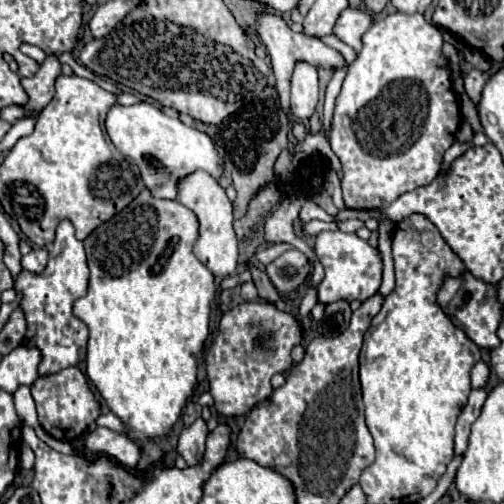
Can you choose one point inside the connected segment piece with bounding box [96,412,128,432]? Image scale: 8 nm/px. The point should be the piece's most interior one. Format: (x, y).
(109, 420)

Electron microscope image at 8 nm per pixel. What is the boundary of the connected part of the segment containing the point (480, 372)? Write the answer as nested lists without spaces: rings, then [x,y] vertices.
[[[484,360],[476,362],[474,368],[472,368],[472,388],[480,388],[488,382],[488,376],[490,376],[490,368]]]

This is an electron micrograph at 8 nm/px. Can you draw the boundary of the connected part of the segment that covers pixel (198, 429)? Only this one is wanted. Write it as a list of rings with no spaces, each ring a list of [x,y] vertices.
[[[202,418],[194,420],[194,424],[186,426],[180,434],[178,440],[178,454],[184,456],[184,460],[192,466],[198,464],[202,454],[204,454],[204,444],[206,444],[206,436],[208,436],[208,428],[206,422]]]

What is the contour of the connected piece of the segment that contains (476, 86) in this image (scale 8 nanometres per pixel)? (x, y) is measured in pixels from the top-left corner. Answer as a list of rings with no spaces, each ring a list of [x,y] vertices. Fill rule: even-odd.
[[[470,70],[470,72],[466,74],[466,78],[464,78],[464,88],[466,88],[466,94],[470,96],[470,100],[472,100],[474,104],[478,104],[480,92],[482,92],[484,84],[486,84],[486,74],[484,74],[484,72],[480,72],[480,70]]]

